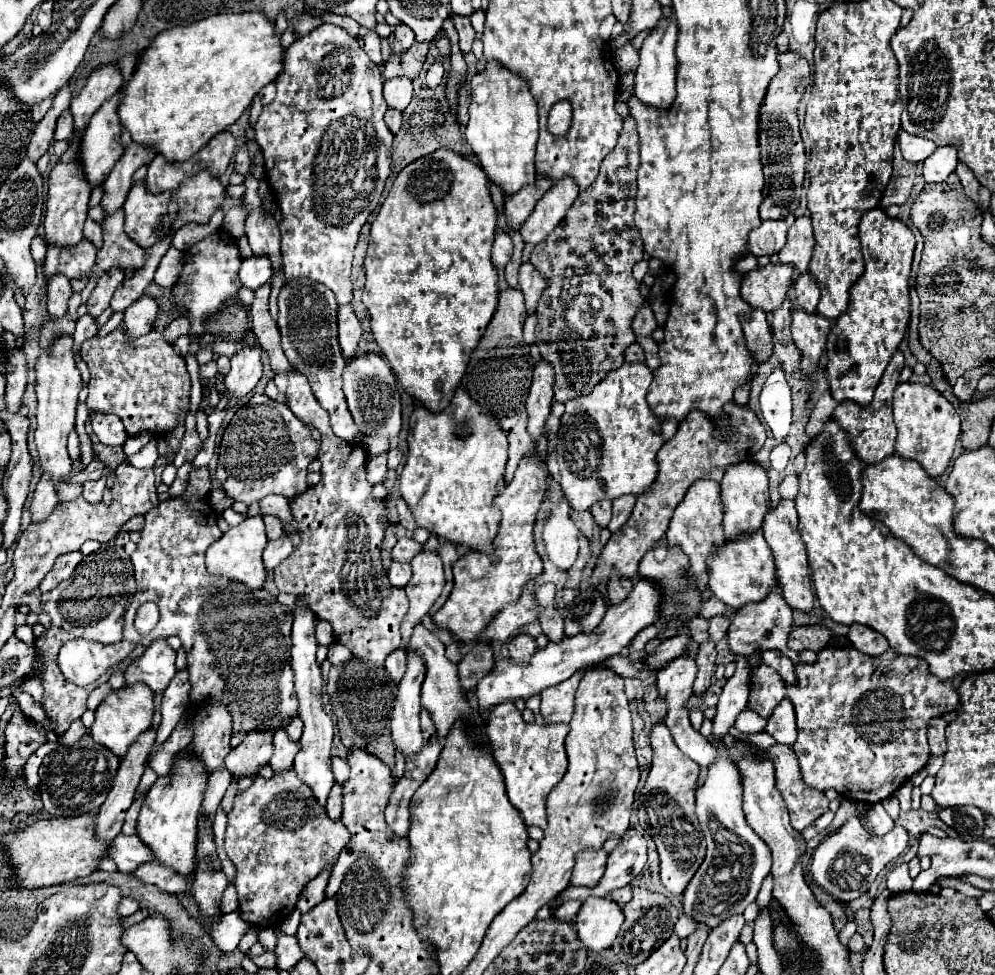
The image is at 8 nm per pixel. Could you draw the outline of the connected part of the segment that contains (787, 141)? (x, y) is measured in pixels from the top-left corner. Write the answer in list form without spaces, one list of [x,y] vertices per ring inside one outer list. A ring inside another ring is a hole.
[[[794,52],[778,54],[780,72],[768,86],[766,100],[760,110],[760,148],[762,148],[762,164],[766,174],[766,188],[764,188],[764,202],[760,206],[762,220],[778,220],[786,218],[798,208],[798,196],[804,182],[806,170],[806,150],[798,128],[798,104],[810,84],[810,66],[804,58]]]

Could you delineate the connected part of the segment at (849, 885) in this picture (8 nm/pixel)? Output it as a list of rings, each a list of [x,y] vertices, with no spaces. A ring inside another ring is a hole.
[[[858,816],[850,818],[836,834],[828,836],[812,856],[810,874],[812,878],[838,902],[850,902],[868,892],[870,884],[878,872],[896,856],[900,856],[908,846],[908,832],[902,826],[894,826],[886,836],[870,836]]]

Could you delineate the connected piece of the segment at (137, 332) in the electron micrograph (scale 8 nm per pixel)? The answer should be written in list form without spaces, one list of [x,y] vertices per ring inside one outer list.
[[[144,294],[140,300],[136,300],[130,308],[124,310],[124,320],[122,320],[124,334],[130,338],[144,336],[146,332],[152,330],[156,314],[158,314],[156,300]]]

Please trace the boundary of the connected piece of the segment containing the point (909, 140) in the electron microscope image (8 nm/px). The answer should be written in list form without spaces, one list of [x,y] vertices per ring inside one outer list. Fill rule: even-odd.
[[[900,130],[898,144],[902,148],[902,156],[908,162],[924,162],[936,150],[936,144],[932,140],[926,140],[922,136],[910,136],[906,130]]]

